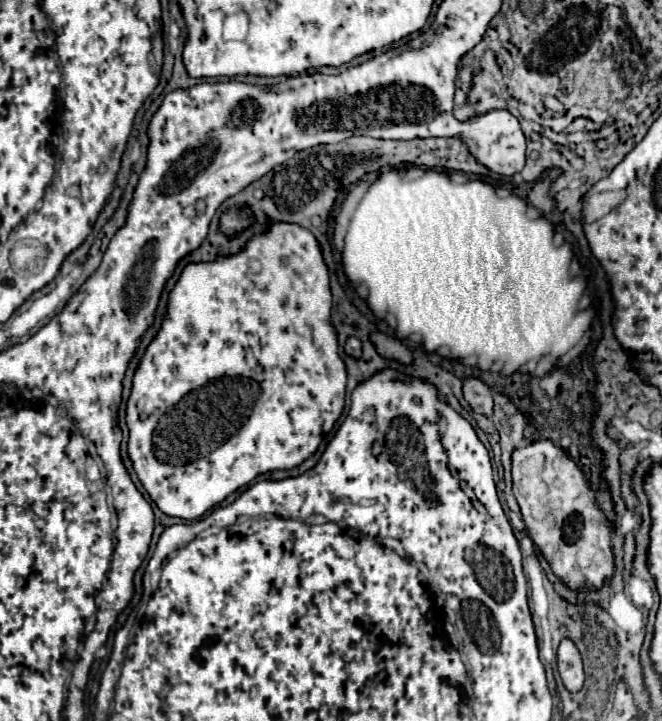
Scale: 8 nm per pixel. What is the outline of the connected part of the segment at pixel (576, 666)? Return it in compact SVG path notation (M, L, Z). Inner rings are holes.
M563 640L557 650L557 666L561 680L569 692L579 692L583 688L585 672L581 654L571 640Z

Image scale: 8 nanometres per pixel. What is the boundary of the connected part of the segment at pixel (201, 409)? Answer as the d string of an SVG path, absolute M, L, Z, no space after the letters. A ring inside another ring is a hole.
M271 222L271 228L267 228L267 232L249 238L241 252L231 256L217 256L215 260L209 262L189 262L183 268L177 284L169 294L165 320L159 332L155 334L155 338L151 340L151 344L145 348L139 366L133 374L133 386L127 400L127 428L129 428L127 454L133 462L137 478L141 480L143 488L147 490L147 494L163 514L177 516L183 520L197 520L209 508L223 502L223 498L227 498L231 492L249 484L255 476L271 470L295 468L303 460L313 456L323 436L333 428L333 424L343 412L345 384L347 384L347 370L343 358L339 356L337 330L331 324L329 268L323 262L323 252L319 248L319 242L315 240L315 236L311 236L311 232L307 232L299 224ZM241 384L263 384L263 390L255 386L251 390L249 388L245 390L245 386L241 388ZM251 392L263 392L263 396L259 396L259 404L255 404L255 412L251 412Z

